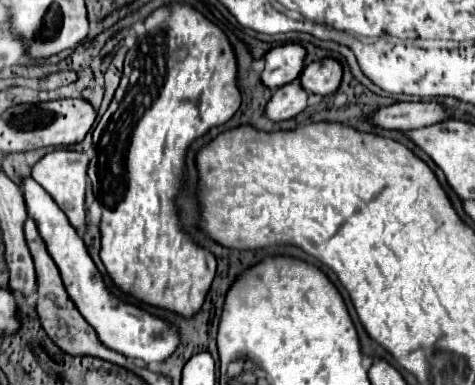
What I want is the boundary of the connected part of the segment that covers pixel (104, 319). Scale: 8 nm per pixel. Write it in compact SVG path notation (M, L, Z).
M28 176L28 178L22 178L22 192L24 192L28 216L36 222L36 228L38 228L42 240L46 242L46 248L62 274L62 280L64 280L64 286L66 286L70 298L74 300L76 308L82 312L86 322L96 330L96 334L100 336L100 342L106 348L112 348L114 352L120 352L128 358L140 358L146 364L166 360L178 346L176 330L172 326L168 326L166 322L162 322L160 318L156 318L132 304L120 304L120 300L116 300L108 292L82 238L70 226L66 214L46 194L46 190Z

